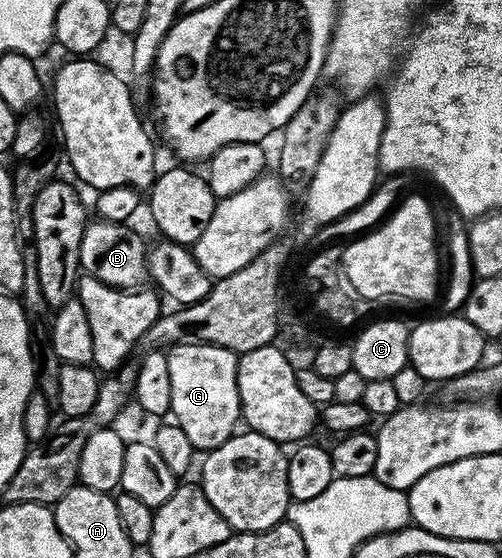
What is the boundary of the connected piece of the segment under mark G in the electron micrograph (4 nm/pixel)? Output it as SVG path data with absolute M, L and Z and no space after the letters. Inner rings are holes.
M181 343L166 351L169 381L173 384L171 414L189 436L196 451L206 452L225 444L241 422L241 400L237 386L239 360L235 352L205 343Z

